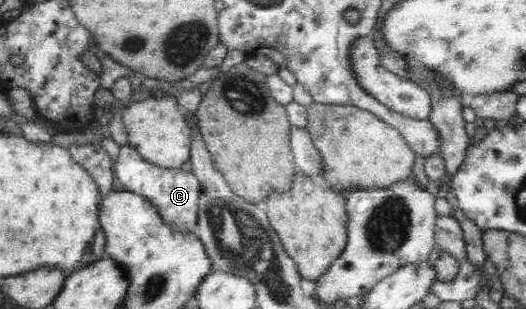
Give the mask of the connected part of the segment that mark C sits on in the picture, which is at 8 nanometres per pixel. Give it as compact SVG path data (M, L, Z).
M129 144L120 147L119 155L115 161L117 179L123 185L124 191L130 191L145 196L157 205L158 212L166 224L174 230L194 231L197 227L200 212L200 200L204 188L193 171L182 171L180 168L162 168L152 164Z

